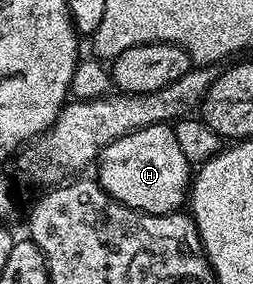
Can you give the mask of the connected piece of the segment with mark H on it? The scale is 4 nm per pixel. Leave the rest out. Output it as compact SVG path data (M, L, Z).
M170 124L140 128L112 140L96 159L96 181L113 201L142 214L172 214L187 201L192 163L185 158Z

